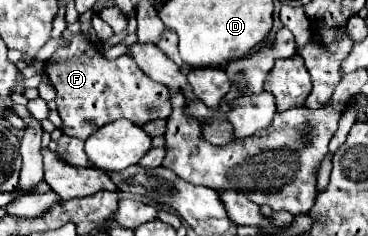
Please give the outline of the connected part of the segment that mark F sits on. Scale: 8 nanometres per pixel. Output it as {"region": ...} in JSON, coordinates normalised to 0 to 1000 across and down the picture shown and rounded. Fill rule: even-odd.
{"region":[[[177,127],[166,161],[188,169],[188,195],[155,203],[144,237],[122,254],[117,305],[155,381],[149,432],[155,432],[155,475],[166,492],[171,568],[236,593],[274,534],[313,517],[323,500],[345,500],[372,534],[394,534],[399,517],[416,517],[427,500],[454,500],[465,483],[459,381],[432,347],[394,331],[394,314],[383,314],[383,297],[351,246],[351,229],[318,254],[291,254],[220,144]]]}

